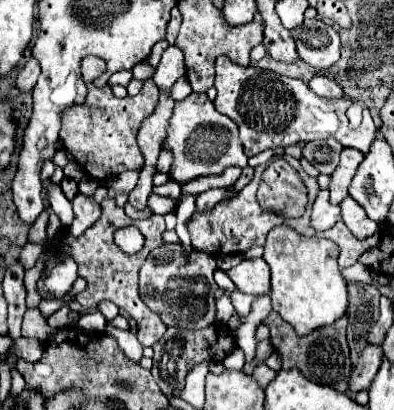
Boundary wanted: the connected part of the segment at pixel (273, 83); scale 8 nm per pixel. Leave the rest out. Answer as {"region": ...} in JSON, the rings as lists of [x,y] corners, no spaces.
{"region":[[[219,56],[215,60],[215,88],[215,108],[239,126],[247,156],[319,138],[335,138],[341,146],[367,154],[371,142],[375,140],[375,124],[363,102],[351,98],[327,100],[311,92],[303,80],[279,76],[255,66],[245,68],[231,62],[227,56]]]}

